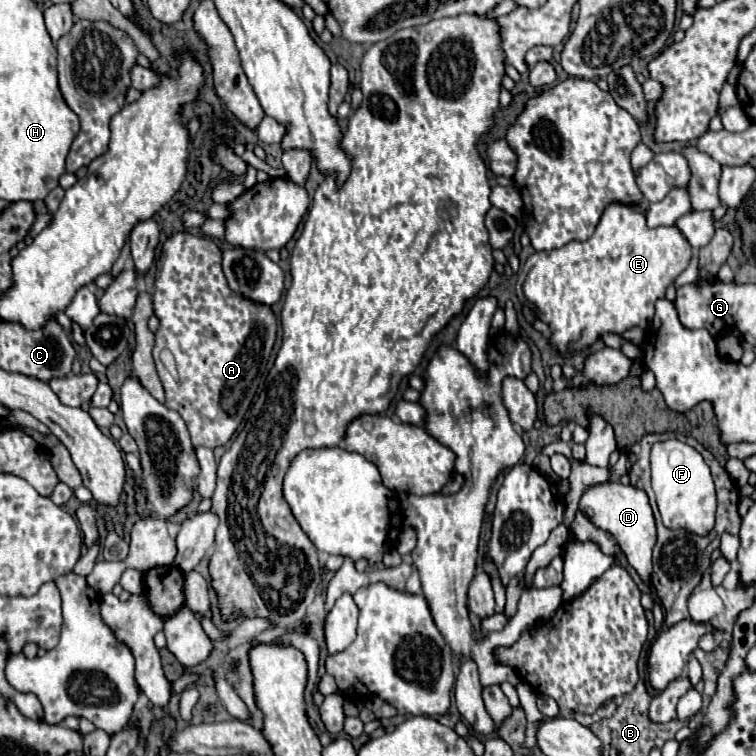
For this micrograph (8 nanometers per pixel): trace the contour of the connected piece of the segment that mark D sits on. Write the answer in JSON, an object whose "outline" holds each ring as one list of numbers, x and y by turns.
{"outline":[[605,482,595,484,589,490,583,492,579,510,601,530,611,532,615,540,619,542,623,554,627,556,629,564,637,570,643,582,649,580,653,568,651,568,651,552,657,542,657,528,655,528,655,516,649,504,649,498,643,490,625,486,621,482]]}

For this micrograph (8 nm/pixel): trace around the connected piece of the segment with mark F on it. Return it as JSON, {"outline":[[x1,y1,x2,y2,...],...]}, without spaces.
{"outline":[[679,440,657,442,651,450,651,480,657,496,657,506,663,524,671,530,687,530,697,536,707,536,715,526,717,498,715,486,703,456]]}

